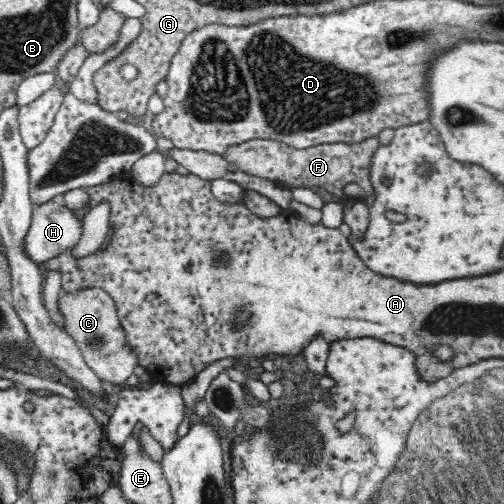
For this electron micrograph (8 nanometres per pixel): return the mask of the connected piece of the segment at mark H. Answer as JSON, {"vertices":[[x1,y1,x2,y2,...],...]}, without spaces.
{"vertices":[[50,200,34,206,31,228,26,236,25,248,30,258,40,264,72,251,85,234,84,222,79,220,74,211,69,210,59,200]]}

